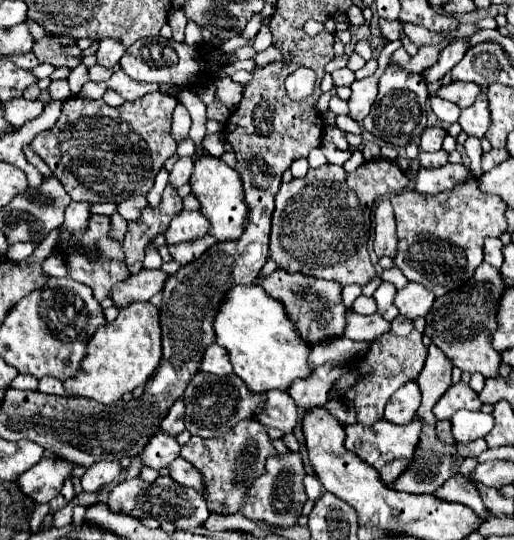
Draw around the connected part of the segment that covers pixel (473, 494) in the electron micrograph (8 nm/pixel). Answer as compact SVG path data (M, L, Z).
M462 473L450 477L450 479L436 491L436 495L438 495L440 499L458 501L458 503L470 507L470 509L472 509L474 513L478 513L480 517L486 517L486 513L488 513L488 509L484 507L482 499L480 499L480 495L478 495L478 491L476 491L476 487L474 487L474 483L472 483L466 475L462 475Z

